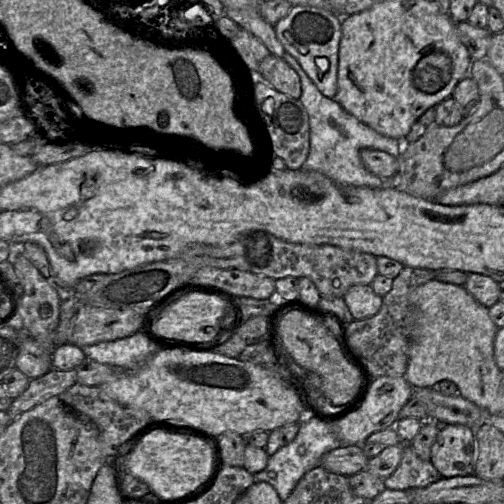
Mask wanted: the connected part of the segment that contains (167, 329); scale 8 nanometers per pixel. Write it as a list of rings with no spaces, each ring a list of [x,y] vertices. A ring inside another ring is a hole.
[[[189,292],[163,308],[148,324],[149,333],[157,339],[182,340],[194,344],[211,341],[219,326],[225,302],[216,295]]]

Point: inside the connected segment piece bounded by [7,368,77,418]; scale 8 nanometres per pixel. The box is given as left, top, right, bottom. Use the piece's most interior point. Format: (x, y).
(55, 382)

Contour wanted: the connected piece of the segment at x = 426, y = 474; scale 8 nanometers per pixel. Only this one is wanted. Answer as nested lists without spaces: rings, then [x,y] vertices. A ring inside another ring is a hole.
[[[405,444],[398,467],[383,480],[383,485],[390,490],[406,490],[423,488],[440,479],[442,475],[431,461],[422,460],[410,444]]]

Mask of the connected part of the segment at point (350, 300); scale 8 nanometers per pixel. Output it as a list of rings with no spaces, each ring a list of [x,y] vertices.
[[[368,284],[350,287],[343,299],[354,320],[362,320],[377,314],[382,306],[382,298]]]

